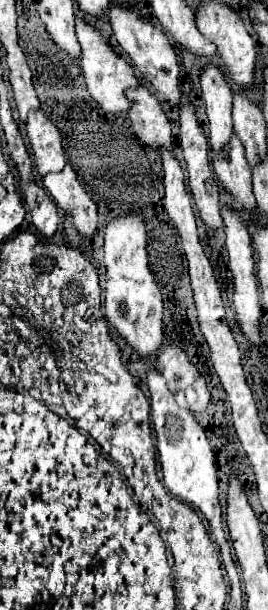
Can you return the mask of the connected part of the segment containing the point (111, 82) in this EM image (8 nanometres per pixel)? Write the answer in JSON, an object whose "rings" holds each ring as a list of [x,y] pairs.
{"rings":[[[77,20],[77,40],[79,40],[81,50],[83,50],[81,68],[85,74],[89,96],[103,108],[105,114],[113,114],[113,116],[127,114],[131,110],[131,100],[127,98],[125,92],[129,88],[135,90],[135,86],[139,86],[139,80],[133,74],[133,68],[127,64],[125,58],[121,58],[119,54],[115,54],[111,50],[111,46],[105,42],[105,38],[93,26],[87,26],[81,20]]]}

